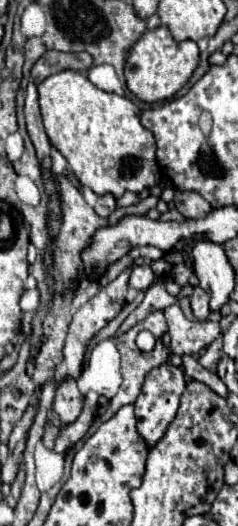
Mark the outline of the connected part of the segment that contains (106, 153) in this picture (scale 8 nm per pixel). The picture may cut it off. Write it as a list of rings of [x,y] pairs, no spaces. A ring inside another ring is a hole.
[[[62,70],[48,76],[38,86],[38,94],[46,134],[52,146],[68,160],[82,186],[92,188],[98,196],[114,194],[120,198],[128,190],[142,192],[160,182],[156,140],[140,124],[140,108],[132,100],[96,88],[78,70]]]

